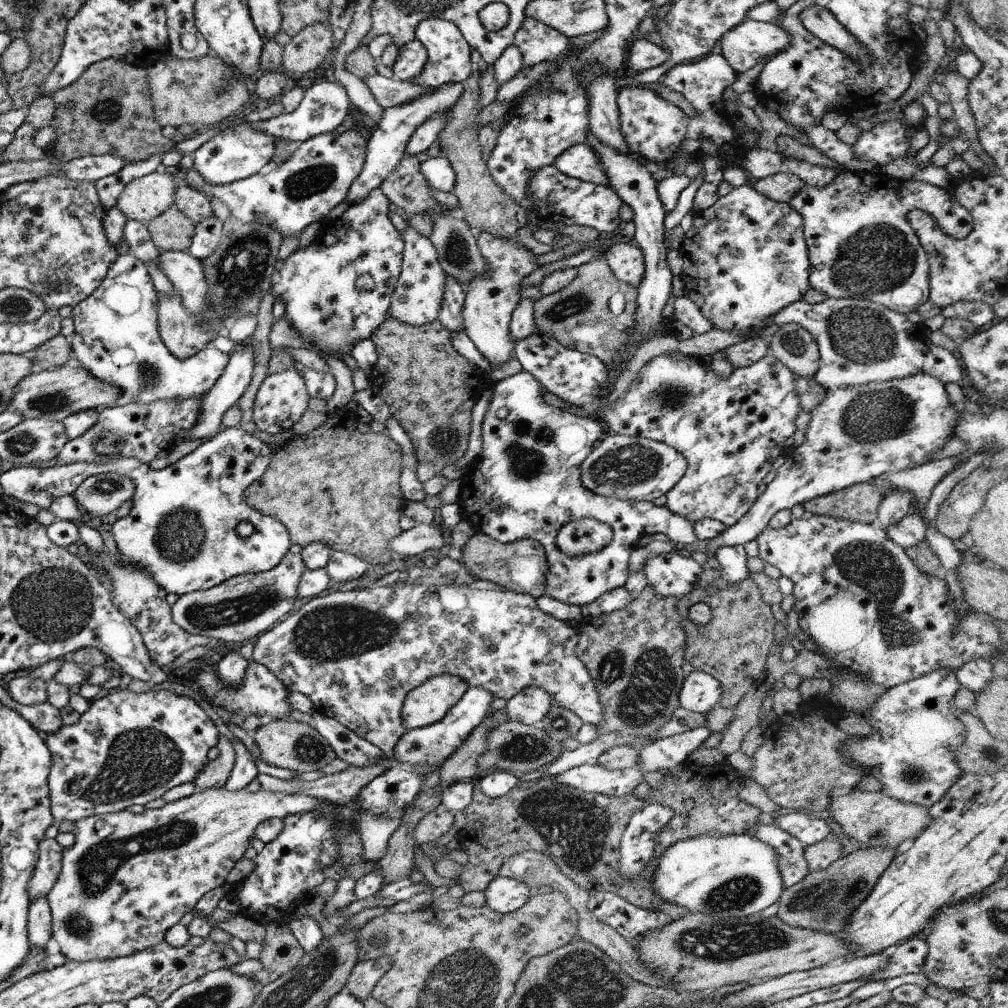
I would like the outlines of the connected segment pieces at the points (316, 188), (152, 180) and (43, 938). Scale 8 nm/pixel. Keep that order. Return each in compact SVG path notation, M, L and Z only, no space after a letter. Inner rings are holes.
M353 127L342 134L337 132L318 135L304 141L283 163L279 163L267 173L256 173L251 177L230 184L211 185L191 168L186 171L183 184L203 194L208 199L216 198L221 201L229 209L229 213L236 219L237 223L240 222L243 225L257 223L262 217L266 226L275 230L281 238L287 236L298 238L303 228L323 219L331 209L345 199L349 186L361 171L366 152L366 142L367 140L358 134L357 127Z
M158 169L142 178L134 178L123 188L114 205L119 213L122 213L126 220L130 219L139 223L147 224L154 217L163 213L174 202L173 194L179 184L175 183L175 178L171 174Z
M46 898L35 900L26 909L26 938L32 948L45 949L51 937L50 909Z

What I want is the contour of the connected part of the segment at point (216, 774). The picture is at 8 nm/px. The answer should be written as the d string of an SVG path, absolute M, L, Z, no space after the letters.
M225 736L219 738L216 749L218 756L214 760L207 760L191 782L195 791L205 791L209 788L219 789L225 785L234 764L232 744L233 742Z

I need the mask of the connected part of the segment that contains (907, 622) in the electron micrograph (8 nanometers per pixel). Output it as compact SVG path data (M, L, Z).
M808 515L804 518L793 519L785 527L773 529L766 527L755 539L757 543L758 557L765 564L769 564L779 570L783 577L787 577L793 583L792 595L795 597L795 604L792 610L798 617L800 630L811 636L817 648L823 652L825 658L832 663L845 666L845 670L855 673L860 677L867 677L872 682L889 689L907 683L912 679L926 676L933 670L940 667L948 667L953 672L959 669L964 663L985 658L989 660L993 652L1003 646L995 626L991 623L992 619L986 615L973 613L971 610L966 618L957 617L952 608L952 601L947 597L947 590L941 575L931 577L923 575L910 560L908 554L897 544L894 544L887 536L886 532L879 528L873 528L870 524L852 522L846 519L835 519L826 515Z

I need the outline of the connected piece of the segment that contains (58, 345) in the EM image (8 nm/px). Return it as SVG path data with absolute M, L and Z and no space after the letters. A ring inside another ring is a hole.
M59 334L54 335L50 340L38 346L29 354L33 368L31 372L47 371L64 365L72 354L68 338Z

